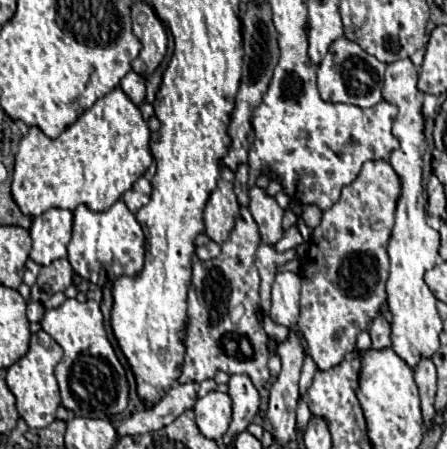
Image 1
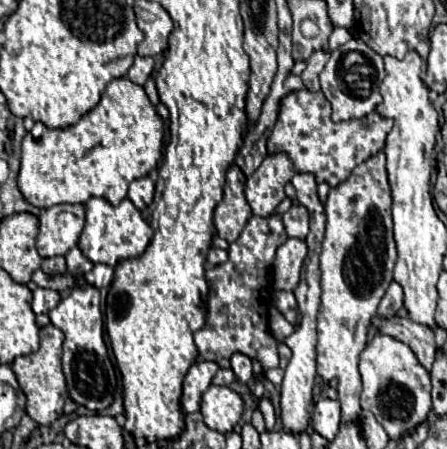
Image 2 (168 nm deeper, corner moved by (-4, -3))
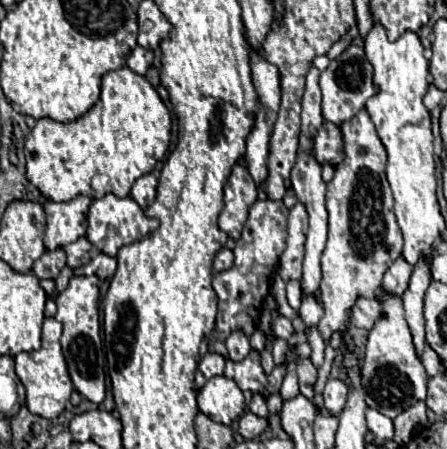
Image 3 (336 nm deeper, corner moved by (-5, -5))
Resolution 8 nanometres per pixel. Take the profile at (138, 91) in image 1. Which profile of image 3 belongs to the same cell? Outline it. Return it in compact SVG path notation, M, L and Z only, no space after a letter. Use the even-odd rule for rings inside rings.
M138 45L138 47L128 55L126 65L128 65L134 73L144 75L144 73L146 73L146 69L152 65L152 59L154 59L152 51L150 51L150 49L144 49L144 47L140 47L140 45Z

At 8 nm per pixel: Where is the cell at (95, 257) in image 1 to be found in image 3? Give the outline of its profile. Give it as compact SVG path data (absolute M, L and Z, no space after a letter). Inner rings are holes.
M108 193L108 195L100 197L100 199L94 199L92 205L90 205L86 237L102 253L106 253L110 257L116 257L116 253L118 253L118 249L122 245L130 245L134 241L140 241L146 235L150 235L152 231L156 231L156 229L158 229L158 221L146 217L144 211L138 207L138 203L134 203L134 199L130 199L130 197L120 199L120 197L112 195L112 193Z

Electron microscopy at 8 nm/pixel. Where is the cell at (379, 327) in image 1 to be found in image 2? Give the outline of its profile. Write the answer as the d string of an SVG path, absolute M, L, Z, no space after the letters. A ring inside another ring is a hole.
M393 281L385 293L385 297L381 299L379 303L379 309L377 309L377 317L381 319L391 319L395 317L395 313L401 309L401 287Z

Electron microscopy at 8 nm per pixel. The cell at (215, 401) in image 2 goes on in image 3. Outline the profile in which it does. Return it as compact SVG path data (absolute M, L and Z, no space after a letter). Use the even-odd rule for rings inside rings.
M216 375L198 391L198 407L210 419L230 425L244 413L244 395L232 379Z

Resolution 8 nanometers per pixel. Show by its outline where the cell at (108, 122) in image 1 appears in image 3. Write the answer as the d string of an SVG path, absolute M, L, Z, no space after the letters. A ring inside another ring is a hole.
M120 67L116 71L108 71L102 77L100 99L82 117L68 123L58 123L48 117L36 121L34 129L26 137L26 175L30 183L38 187L50 201L70 201L76 195L102 197L108 193L128 197L134 181L150 173L166 155L170 145L170 129L170 111L150 81L128 67Z

